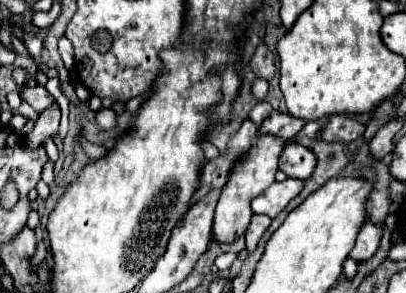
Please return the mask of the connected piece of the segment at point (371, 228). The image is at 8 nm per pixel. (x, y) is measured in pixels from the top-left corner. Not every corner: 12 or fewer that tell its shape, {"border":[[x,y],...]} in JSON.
{"border":[[365,223],[349,257],[365,261],[379,249],[383,229]]}

